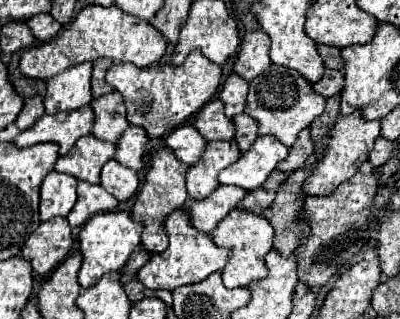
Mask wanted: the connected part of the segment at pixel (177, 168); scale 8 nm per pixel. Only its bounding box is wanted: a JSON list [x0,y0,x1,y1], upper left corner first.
[130,148,188,254]

